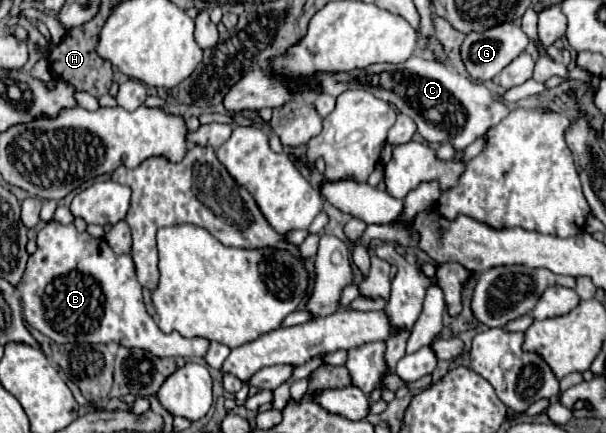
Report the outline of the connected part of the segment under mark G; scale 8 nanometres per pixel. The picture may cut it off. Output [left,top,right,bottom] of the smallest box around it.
[461,23,529,81]

